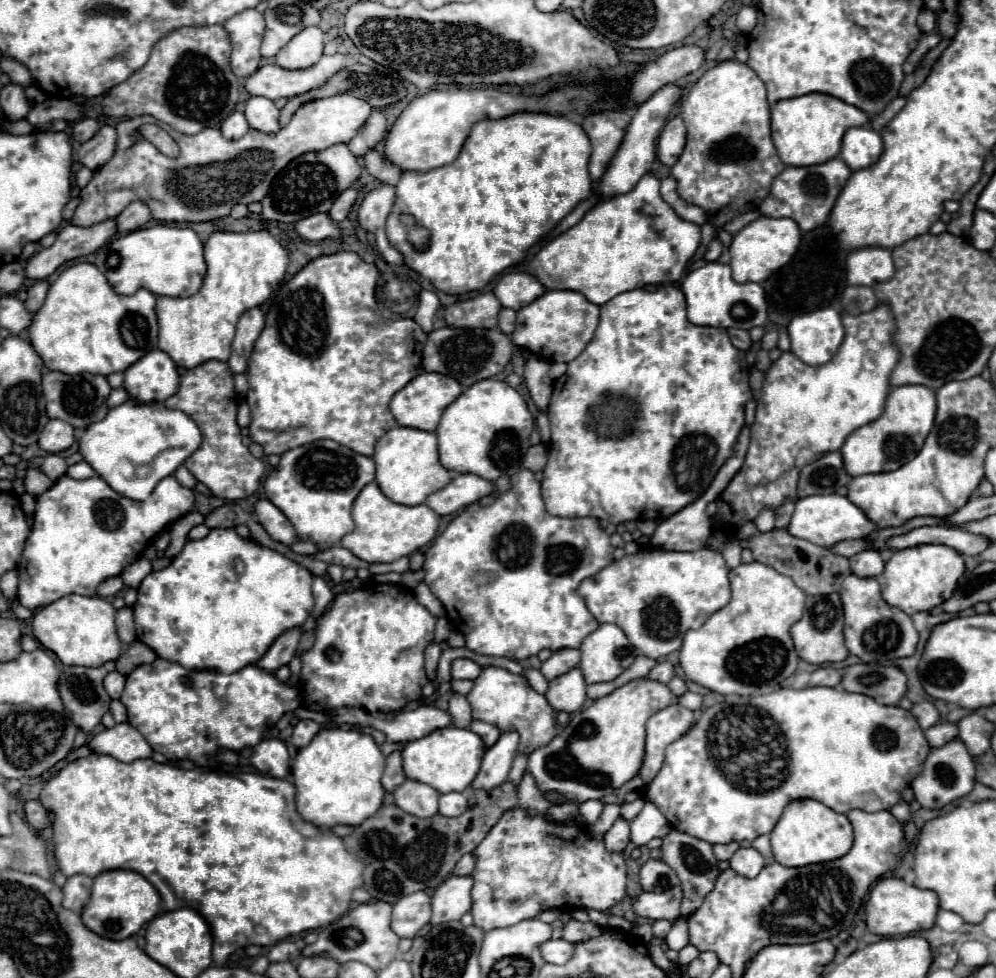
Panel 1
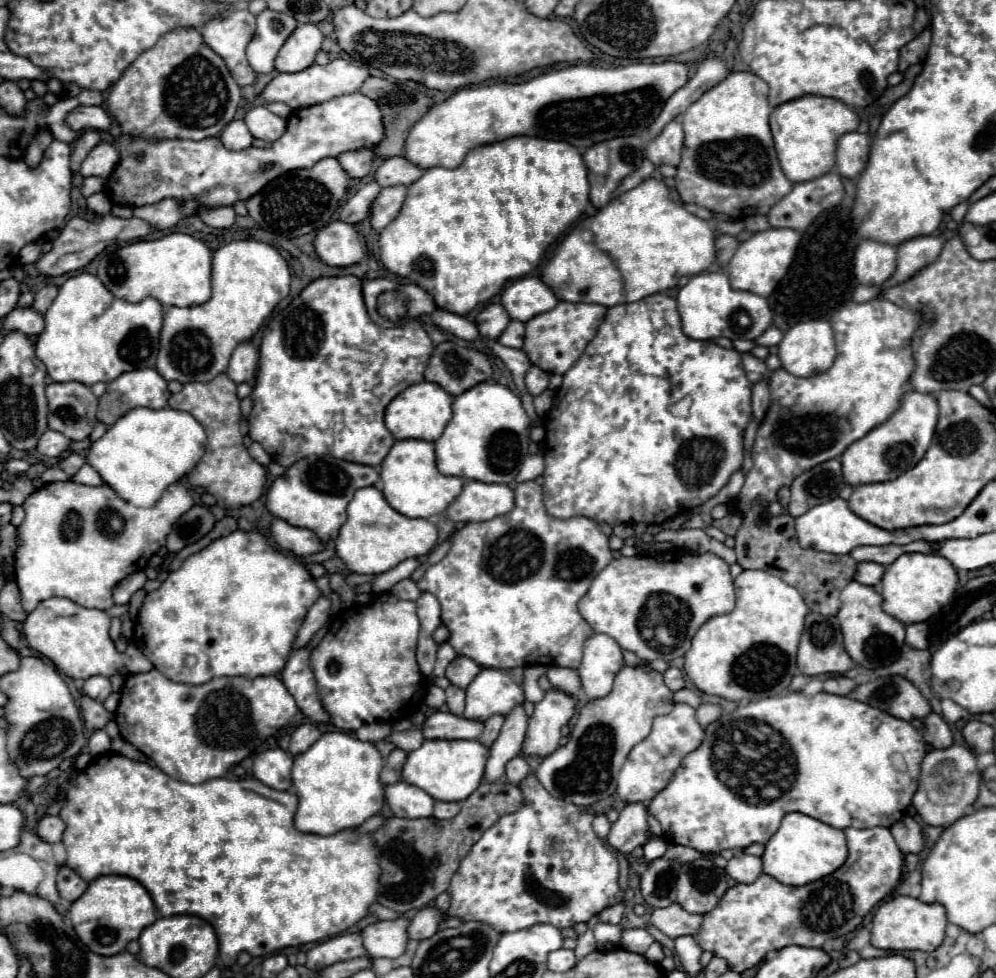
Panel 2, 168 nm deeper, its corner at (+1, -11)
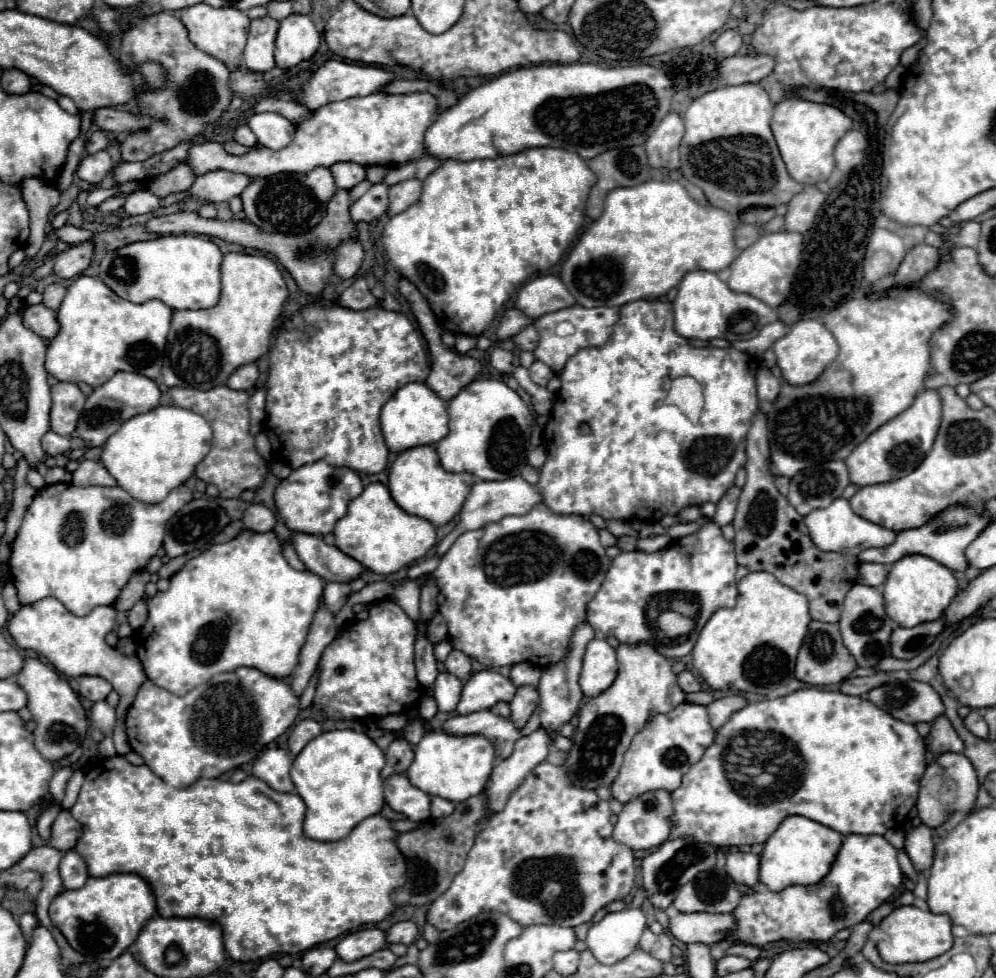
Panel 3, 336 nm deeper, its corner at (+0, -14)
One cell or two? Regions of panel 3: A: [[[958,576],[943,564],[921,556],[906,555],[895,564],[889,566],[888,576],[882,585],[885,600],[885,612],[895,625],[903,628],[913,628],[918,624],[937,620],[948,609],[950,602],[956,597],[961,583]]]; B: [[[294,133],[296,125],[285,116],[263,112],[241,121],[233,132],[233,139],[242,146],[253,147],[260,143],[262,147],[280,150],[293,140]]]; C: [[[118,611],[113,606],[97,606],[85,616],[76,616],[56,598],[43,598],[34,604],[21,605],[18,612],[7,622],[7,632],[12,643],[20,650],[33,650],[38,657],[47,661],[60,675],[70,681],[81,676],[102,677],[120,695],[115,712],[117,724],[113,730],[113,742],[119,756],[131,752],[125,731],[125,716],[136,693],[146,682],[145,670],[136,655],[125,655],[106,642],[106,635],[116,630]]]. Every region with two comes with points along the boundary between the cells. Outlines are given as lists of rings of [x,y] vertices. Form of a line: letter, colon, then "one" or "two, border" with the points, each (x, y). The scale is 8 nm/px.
A: one
B: two, border (244, 121), (252, 132), (257, 142)
C: one

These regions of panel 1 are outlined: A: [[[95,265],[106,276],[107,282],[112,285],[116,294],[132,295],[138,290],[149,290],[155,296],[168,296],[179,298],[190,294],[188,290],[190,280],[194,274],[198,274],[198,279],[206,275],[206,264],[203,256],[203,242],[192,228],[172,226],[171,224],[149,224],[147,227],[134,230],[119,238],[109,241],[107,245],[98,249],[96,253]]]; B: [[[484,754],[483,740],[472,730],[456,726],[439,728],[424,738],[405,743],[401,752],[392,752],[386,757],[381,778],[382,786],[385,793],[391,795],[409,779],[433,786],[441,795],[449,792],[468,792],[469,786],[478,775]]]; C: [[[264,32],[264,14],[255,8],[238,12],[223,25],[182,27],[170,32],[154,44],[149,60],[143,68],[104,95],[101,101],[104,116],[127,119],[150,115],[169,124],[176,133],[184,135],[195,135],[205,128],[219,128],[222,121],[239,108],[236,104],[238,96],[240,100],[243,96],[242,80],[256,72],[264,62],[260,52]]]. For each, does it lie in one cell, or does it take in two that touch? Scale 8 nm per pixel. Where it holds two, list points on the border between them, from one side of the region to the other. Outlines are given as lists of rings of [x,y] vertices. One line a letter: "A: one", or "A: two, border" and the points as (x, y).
A: one
B: two, border (401, 752), (403, 773), (407, 778)
C: two, border (223, 24), (229, 36), (231, 46), (229, 65), (231, 70), (241, 80)

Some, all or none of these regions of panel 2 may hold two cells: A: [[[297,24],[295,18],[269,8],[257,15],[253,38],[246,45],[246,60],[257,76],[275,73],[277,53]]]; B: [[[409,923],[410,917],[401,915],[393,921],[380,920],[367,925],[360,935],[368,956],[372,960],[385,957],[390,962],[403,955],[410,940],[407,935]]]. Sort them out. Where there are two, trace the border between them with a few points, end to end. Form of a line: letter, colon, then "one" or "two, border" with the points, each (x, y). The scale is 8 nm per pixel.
A: one
B: one

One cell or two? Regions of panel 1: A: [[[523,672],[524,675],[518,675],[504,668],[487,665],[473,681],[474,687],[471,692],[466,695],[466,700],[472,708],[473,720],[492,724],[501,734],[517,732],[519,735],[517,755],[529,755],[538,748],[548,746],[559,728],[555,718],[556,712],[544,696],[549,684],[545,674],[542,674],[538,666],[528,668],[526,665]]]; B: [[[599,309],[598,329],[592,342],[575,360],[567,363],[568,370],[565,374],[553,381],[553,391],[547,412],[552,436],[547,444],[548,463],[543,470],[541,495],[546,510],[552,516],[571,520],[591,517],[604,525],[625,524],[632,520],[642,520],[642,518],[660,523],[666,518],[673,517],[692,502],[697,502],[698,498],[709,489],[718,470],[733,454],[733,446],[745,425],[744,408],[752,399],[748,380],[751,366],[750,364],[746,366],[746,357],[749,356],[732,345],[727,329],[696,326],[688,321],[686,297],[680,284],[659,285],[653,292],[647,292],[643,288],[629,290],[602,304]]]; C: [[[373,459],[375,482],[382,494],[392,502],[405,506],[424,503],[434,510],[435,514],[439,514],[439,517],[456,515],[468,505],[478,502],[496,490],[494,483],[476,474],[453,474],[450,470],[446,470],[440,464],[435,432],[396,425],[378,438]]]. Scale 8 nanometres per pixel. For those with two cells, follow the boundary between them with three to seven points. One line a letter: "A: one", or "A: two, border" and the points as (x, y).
A: two, border (524, 674), (527, 681), (543, 695)
B: one
C: two, border (454, 474), (440, 489), (433, 491), (424, 502)

